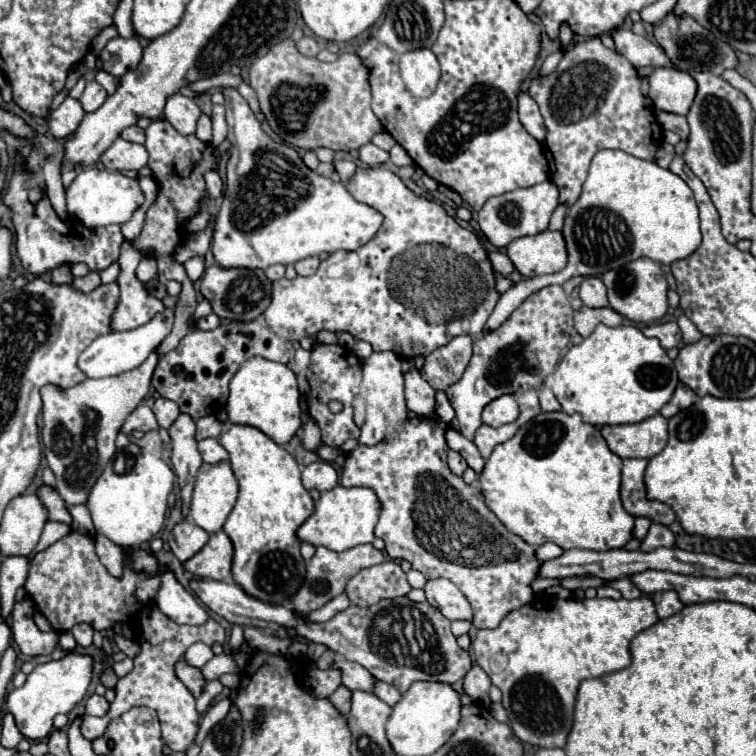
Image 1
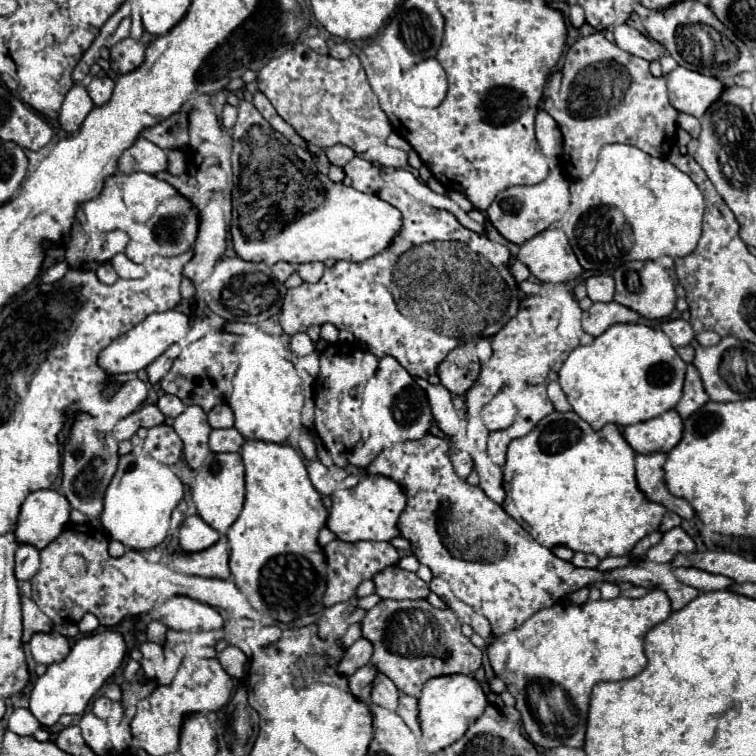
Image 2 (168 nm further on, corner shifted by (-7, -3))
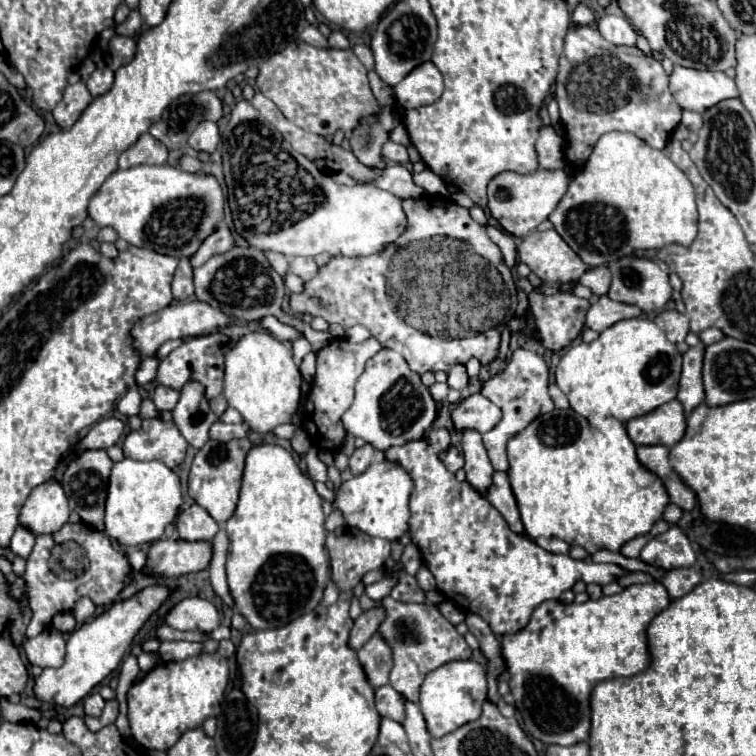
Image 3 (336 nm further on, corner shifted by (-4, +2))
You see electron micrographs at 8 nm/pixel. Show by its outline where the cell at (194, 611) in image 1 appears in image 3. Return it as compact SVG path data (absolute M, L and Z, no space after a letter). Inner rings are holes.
M187 597L169 611L165 623L179 631L211 633L221 625L221 619L213 603L199 597Z

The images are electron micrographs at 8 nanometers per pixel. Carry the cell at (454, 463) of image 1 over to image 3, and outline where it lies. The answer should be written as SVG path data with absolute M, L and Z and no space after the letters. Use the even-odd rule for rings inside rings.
M451 445L451 447L447 449L447 453L445 453L443 463L445 463L445 467L447 467L451 473L455 473L457 469L463 467L463 453L461 453L455 445Z

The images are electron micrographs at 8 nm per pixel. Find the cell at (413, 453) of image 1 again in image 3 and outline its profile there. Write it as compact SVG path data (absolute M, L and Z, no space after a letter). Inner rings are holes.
M431 427L427 439L387 449L385 457L401 463L411 479L417 479L409 503L409 531L423 561L437 579L437 591L461 611L483 617L495 635L517 633L529 623L537 605L549 599L559 599L559 595L571 589L581 575L585 583L597 583L601 587L625 575L617 565L597 565L589 559L575 561L569 555L555 555L541 549L529 537L513 533L501 513L485 497L481 497L469 483L459 483L441 463L439 453L449 445L449 431Z

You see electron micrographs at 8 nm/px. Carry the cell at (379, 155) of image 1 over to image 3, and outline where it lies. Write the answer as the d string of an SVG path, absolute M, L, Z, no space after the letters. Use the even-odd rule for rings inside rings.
M387 141L383 145L383 157L387 163L399 163L399 165L405 165L409 163L409 157L407 157L407 149L399 143L393 143L393 141Z

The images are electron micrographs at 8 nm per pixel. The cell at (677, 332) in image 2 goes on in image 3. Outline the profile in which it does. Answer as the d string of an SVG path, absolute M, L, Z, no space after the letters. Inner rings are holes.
M673 309L673 311L663 311L659 317L663 321L663 329L665 329L667 339L671 343L681 343L687 337L687 333L689 333L689 319L687 319L687 315L683 315L683 313Z

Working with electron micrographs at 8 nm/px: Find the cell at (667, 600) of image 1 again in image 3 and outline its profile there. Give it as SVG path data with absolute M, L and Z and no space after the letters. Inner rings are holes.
M681 567L681 569L667 571L663 575L661 583L667 587L671 599L679 599L679 597L687 595L701 579L703 579L703 575L701 575L699 567Z

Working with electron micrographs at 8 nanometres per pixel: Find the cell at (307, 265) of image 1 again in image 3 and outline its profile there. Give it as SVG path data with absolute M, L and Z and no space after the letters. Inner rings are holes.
M293 257L289 269L295 275L299 275L303 281L309 281L309 279L313 279L317 275L317 265L315 265L313 257Z

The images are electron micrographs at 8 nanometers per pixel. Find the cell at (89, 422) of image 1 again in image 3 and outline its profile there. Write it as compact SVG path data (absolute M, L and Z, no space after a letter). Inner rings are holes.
M85 451L77 455L63 473L61 485L65 489L65 495L69 497L69 507L79 513L79 517L85 523L91 523L93 529L103 531L103 515L105 515L105 499L107 499L107 485L109 485L109 473L111 473L113 461L107 457L105 451Z

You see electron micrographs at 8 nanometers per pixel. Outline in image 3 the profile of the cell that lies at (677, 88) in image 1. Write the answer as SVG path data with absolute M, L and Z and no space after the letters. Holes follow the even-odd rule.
M675 65L671 73L671 93L675 101L689 111L705 113L719 101L739 97L735 81L723 71L697 71Z

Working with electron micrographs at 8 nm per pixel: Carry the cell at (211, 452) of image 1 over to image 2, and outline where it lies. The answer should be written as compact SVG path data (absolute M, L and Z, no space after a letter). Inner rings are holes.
M228 428L228 430L212 430L210 432L210 440L208 440L208 448L212 454L222 454L222 452L238 452L242 446L244 438L238 434L236 428Z

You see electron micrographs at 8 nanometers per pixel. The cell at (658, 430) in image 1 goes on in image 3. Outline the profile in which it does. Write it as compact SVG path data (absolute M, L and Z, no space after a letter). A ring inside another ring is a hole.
M673 399L653 413L635 417L627 423L627 433L635 445L667 445L673 447L685 435L685 411L683 405Z

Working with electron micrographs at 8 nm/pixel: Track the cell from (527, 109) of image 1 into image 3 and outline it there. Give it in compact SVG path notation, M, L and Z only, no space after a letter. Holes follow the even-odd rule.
M543 127L537 139L537 155L539 155L539 169L555 171L565 167L565 139L557 135L553 127Z

